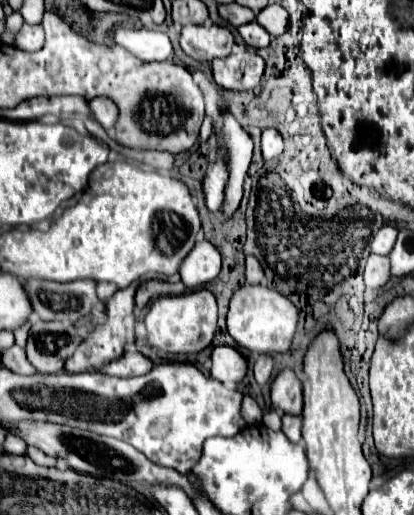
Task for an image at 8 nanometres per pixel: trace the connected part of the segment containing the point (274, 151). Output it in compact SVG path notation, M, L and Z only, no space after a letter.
M265 128L263 136L261 136L261 150L263 150L263 158L265 160L273 160L281 154L283 150L283 138L275 128Z

